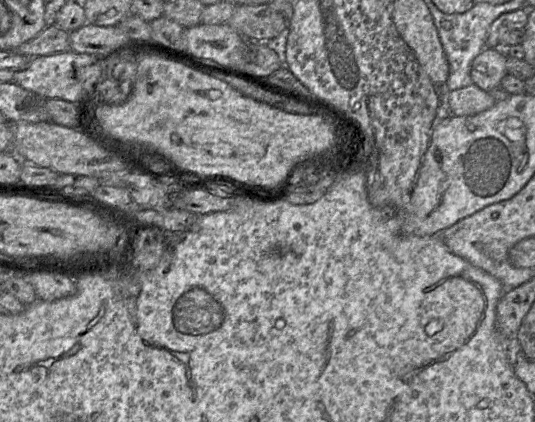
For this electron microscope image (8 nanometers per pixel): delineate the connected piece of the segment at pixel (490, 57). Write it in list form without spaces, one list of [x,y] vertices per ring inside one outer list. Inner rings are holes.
[[[485,47],[471,64],[470,76],[473,84],[489,92],[500,86],[502,78],[508,74],[507,55],[502,48]]]

